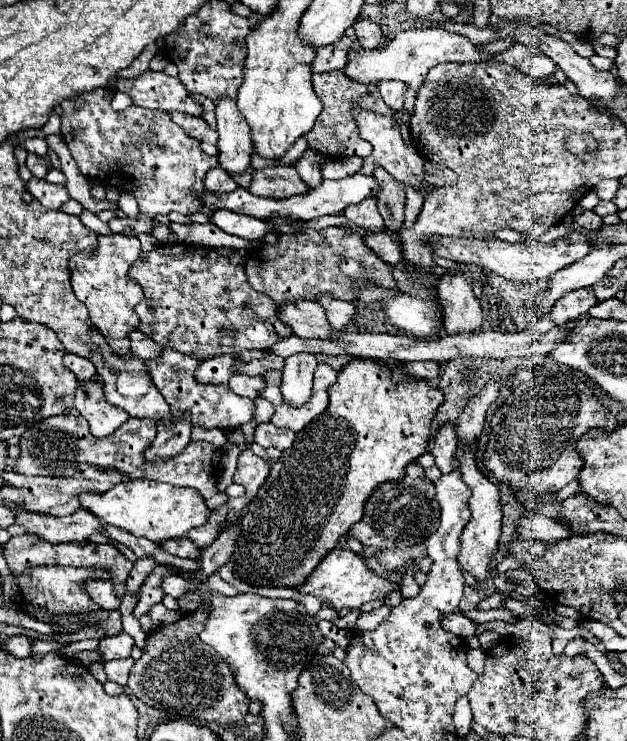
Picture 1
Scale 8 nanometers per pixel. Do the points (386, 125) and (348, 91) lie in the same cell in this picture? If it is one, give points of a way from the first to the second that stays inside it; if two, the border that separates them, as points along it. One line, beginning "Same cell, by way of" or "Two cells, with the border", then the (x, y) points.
Two cells, with the border (357, 125), (353, 113), (351, 113), (353, 103), (357, 103), (359, 107), (366, 108), (367, 110), (378, 112), (383, 116), (394, 115)

